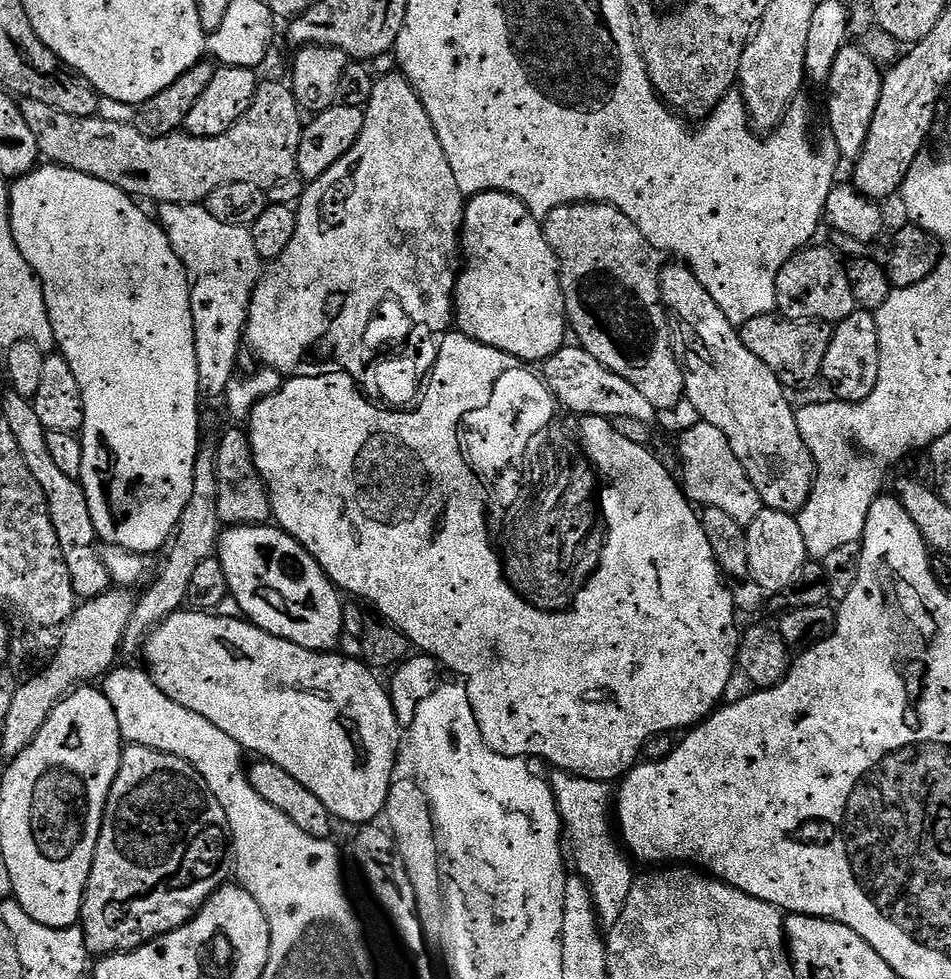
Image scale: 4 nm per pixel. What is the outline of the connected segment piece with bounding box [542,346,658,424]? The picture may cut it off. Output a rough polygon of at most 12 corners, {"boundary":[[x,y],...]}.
{"boundary":[[584,348],[543,361],[557,401],[652,424],[658,409]]}

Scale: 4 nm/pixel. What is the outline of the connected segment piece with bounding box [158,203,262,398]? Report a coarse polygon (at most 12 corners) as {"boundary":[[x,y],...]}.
{"boundary":[[203,203],[159,205],[192,286],[198,382],[223,397],[262,261]]}

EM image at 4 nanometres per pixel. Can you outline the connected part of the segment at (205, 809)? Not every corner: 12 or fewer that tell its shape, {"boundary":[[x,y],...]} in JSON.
{"boundary":[[132,744],[79,927],[96,958],[181,928],[230,880],[226,810]]}

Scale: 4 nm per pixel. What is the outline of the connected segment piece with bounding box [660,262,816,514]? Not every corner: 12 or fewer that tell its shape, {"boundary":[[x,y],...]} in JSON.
{"boundary":[[688,265],[660,269],[687,403],[765,509],[816,463],[789,393]]}

